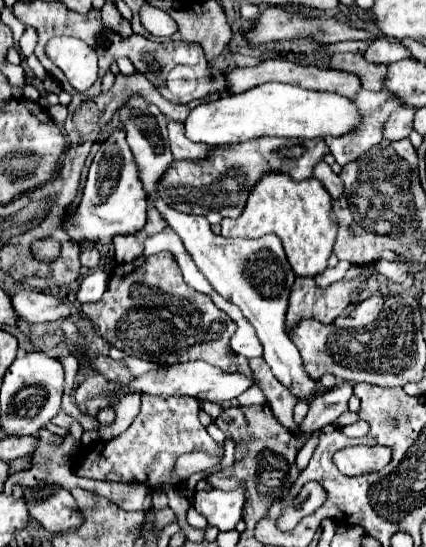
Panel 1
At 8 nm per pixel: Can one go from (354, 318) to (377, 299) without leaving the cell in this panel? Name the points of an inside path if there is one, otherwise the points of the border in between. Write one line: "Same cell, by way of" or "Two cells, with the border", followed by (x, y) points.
Same cell, by way of (365, 309)

